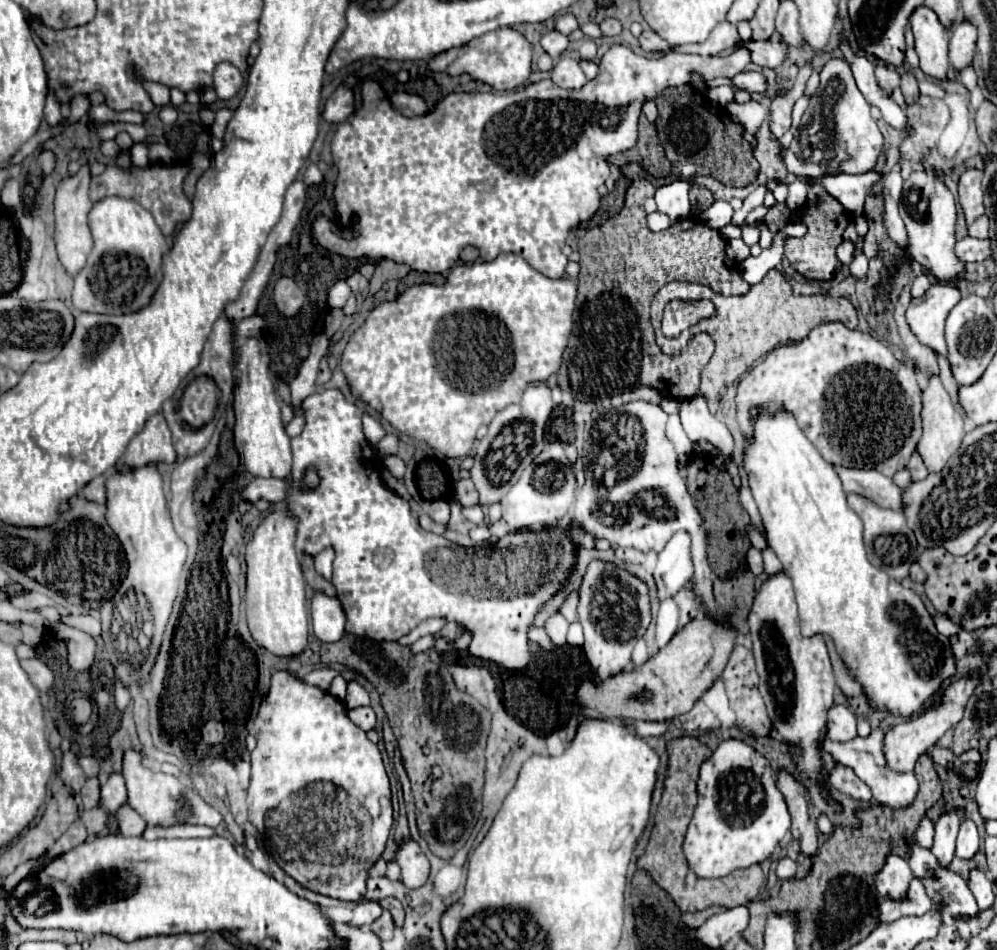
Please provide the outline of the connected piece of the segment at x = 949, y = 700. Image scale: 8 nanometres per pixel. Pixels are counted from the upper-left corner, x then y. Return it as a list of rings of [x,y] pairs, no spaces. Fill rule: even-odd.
[[[977,672],[975,676],[969,676],[969,678],[963,678],[959,682],[953,682],[947,690],[945,690],[945,696],[941,700],[939,706],[927,710],[925,714],[921,716],[913,716],[897,726],[893,726],[885,738],[883,738],[883,754],[885,754],[885,760],[887,760],[887,766],[893,770],[893,772],[913,772],[913,766],[917,762],[917,758],[921,754],[925,754],[949,728],[953,728],[961,718],[963,718],[963,708],[967,704],[967,700],[971,698],[971,692],[981,684],[981,674]]]

